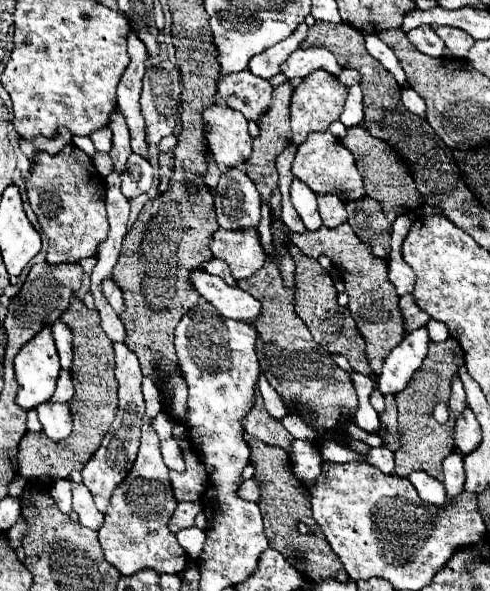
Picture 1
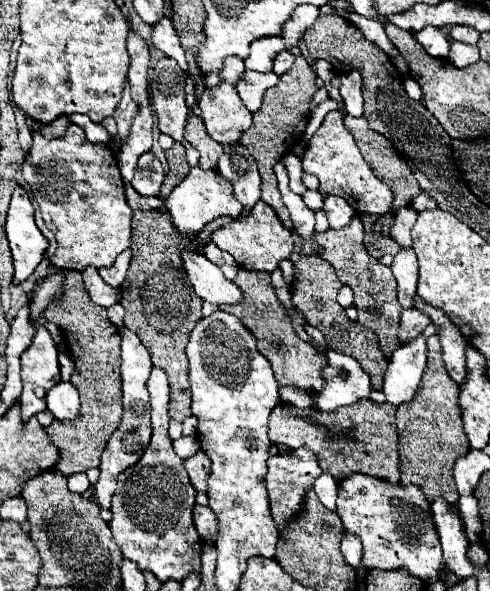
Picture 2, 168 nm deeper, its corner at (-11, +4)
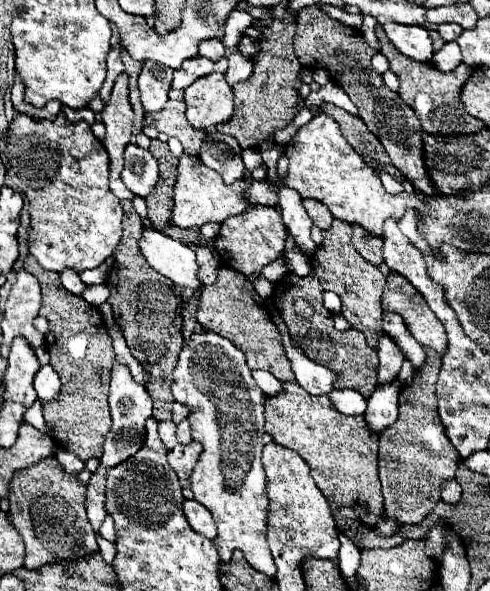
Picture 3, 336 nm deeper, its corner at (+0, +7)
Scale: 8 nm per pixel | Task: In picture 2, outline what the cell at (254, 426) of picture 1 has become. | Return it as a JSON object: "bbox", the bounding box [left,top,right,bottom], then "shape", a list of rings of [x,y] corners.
{"bbox":[268,399,400,485],"shape":[[[370,399],[358,401],[358,403],[348,405],[348,407],[340,407],[332,413],[324,413],[316,407],[298,409],[294,405],[280,403],[272,409],[268,435],[270,435],[270,441],[276,445],[288,445],[290,449],[308,447],[310,451],[314,451],[320,467],[326,473],[330,473],[336,481],[342,481],[354,473],[364,473],[364,475],[384,479],[384,481],[390,481],[392,485],[396,485],[400,481],[400,471],[398,471],[398,435],[396,435],[396,417],[394,415],[396,415],[394,405],[372,403]]]}

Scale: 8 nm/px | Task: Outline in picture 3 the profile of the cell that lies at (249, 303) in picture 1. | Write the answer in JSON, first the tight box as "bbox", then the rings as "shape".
{"bbox":[139,228,201,290],"shape":[[[145,228],[143,240],[139,242],[141,254],[147,262],[163,276],[167,276],[175,286],[201,290],[201,280],[197,278],[195,252],[181,244],[179,240],[161,234],[159,230]]]}

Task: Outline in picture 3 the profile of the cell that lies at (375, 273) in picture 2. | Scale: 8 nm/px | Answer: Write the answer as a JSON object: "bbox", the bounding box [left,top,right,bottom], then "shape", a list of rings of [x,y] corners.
{"bbox":[311,220,387,348],"shape":[[[333,220],[331,228],[323,232],[323,244],[317,248],[317,252],[311,258],[311,266],[317,272],[317,278],[321,280],[323,290],[333,290],[343,300],[341,314],[349,320],[351,328],[365,334],[371,348],[377,348],[377,338],[381,336],[381,294],[385,288],[387,278],[381,274],[381,270],[373,264],[369,264],[365,258],[361,258],[351,244],[351,226],[341,220]]]}

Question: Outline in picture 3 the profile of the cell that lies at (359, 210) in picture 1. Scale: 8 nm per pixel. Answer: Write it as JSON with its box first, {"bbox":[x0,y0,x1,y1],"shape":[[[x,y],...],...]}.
{"bbox":[353,226,383,266],"shape":[[[353,226],[353,246],[371,264],[379,266],[383,262],[383,240],[373,238],[373,234],[369,234],[361,226]]]}

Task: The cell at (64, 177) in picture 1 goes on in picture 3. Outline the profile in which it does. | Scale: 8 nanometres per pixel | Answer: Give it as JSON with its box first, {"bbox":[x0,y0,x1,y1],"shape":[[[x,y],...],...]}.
{"bbox":[1,112,123,272],"shape":[[[61,112],[55,120],[33,122],[29,116],[19,114],[5,138],[1,140],[1,160],[7,168],[7,176],[17,190],[29,198],[31,214],[31,234],[29,234],[29,252],[45,270],[61,272],[65,268],[87,270],[101,266],[115,250],[121,238],[121,218],[123,208],[115,194],[109,190],[109,160],[103,144],[93,136],[87,122],[69,122]]]}

